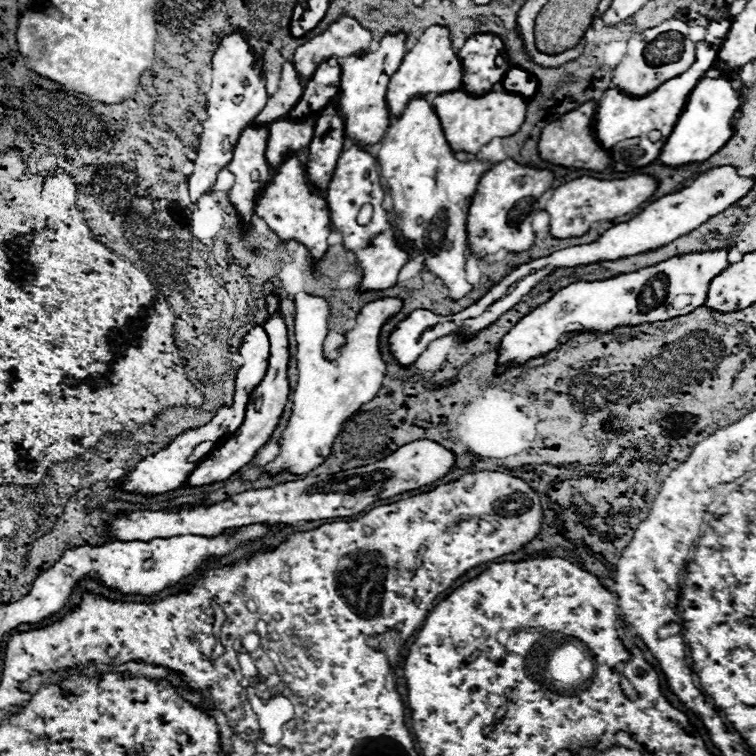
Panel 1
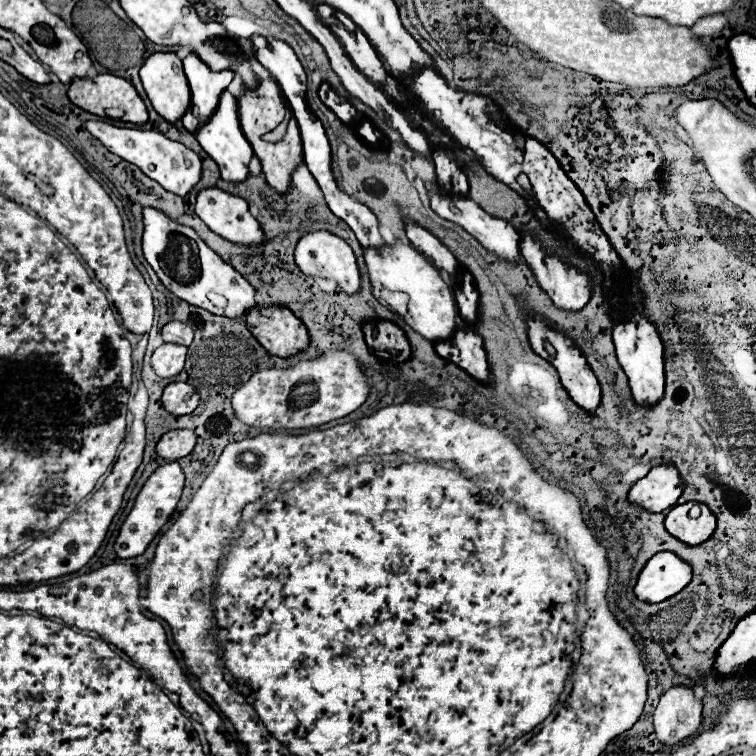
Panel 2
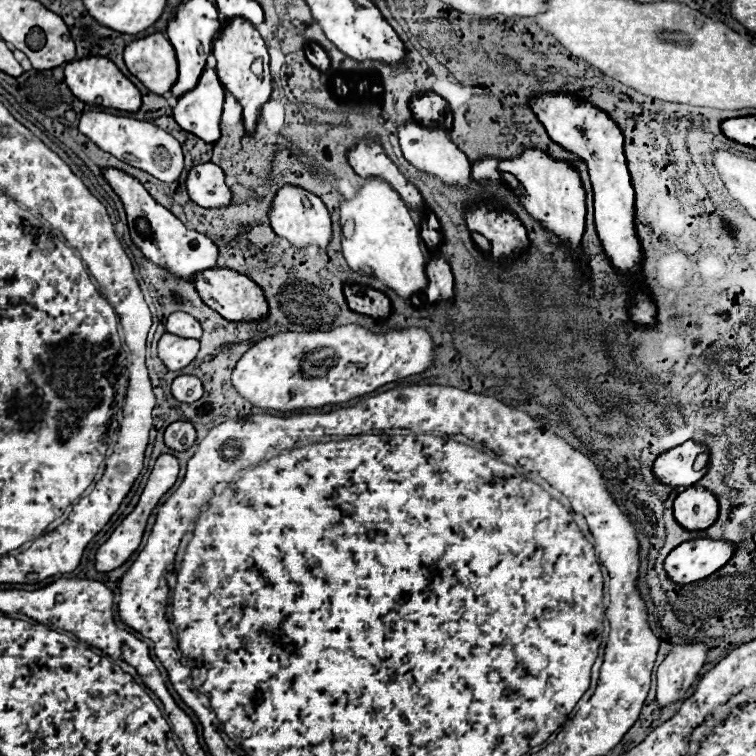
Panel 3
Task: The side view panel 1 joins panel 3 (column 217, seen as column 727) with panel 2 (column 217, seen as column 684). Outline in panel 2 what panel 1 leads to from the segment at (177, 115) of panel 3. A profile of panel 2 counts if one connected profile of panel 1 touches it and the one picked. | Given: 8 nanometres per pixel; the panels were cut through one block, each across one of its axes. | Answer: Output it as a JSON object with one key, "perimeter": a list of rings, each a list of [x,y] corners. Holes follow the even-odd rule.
{"perimeter":[[[226,90],[220,96],[218,108],[214,112],[214,116],[210,116],[208,124],[202,124],[196,130],[196,138],[200,142],[200,146],[206,150],[206,154],[216,160],[216,164],[220,166],[222,178],[228,182],[244,182],[248,176],[248,162],[252,158],[252,148],[248,144],[248,140],[242,134],[240,122],[238,122],[238,110],[236,110],[236,98]]]}

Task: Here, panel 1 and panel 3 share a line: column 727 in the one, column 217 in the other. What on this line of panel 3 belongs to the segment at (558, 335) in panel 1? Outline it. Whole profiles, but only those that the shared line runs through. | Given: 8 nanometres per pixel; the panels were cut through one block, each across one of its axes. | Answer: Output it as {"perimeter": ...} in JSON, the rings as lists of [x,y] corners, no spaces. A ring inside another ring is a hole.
{"perimeter":[[[114,168],[102,170],[102,172],[124,204],[132,242],[142,250],[142,254],[150,262],[154,262],[160,268],[166,268],[176,278],[184,278],[188,282],[194,282],[194,276],[202,270],[218,268],[218,248],[214,246],[212,240],[208,240],[204,234],[196,230],[188,230],[172,212],[156,204],[156,200],[152,200],[152,196],[146,192],[146,188],[136,178],[124,172],[118,172]]]}

